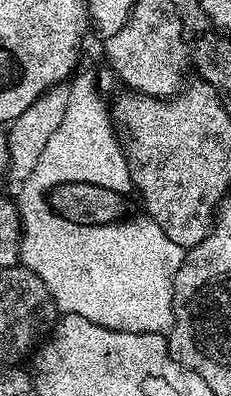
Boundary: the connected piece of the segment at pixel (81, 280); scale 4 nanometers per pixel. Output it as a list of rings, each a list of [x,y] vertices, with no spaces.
[[[26,178],[19,188],[19,263],[38,274],[42,282],[46,282],[46,290],[50,290],[61,313],[78,314],[92,324],[119,332],[149,332],[159,336],[171,332],[172,324],[176,321],[172,309],[172,287],[184,261],[185,249],[180,248],[178,242],[170,242],[162,226],[158,226],[144,214],[139,214],[133,220],[119,220],[117,224],[82,226],[52,211],[47,197],[40,200],[40,188],[44,188],[44,184],[32,184],[32,180]]]

